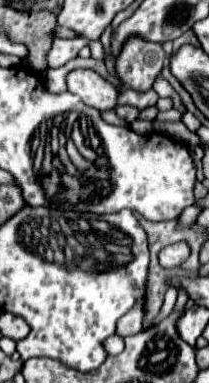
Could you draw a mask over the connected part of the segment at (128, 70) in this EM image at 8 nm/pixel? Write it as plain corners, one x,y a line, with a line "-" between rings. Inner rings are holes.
131,37
123,43
117,57
119,79
137,91
151,89
155,77
161,73
167,59
163,43
145,41
143,37

